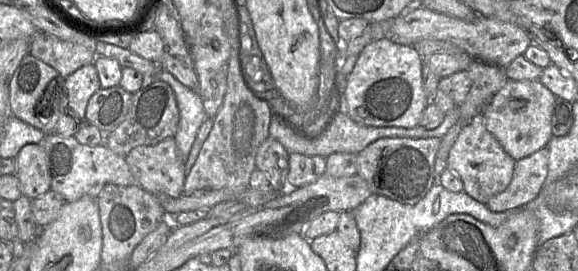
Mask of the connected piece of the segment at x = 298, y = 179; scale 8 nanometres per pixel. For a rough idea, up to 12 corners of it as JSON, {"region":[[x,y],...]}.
{"region":[[289,154],[287,184],[299,188],[319,179],[326,158]]}

